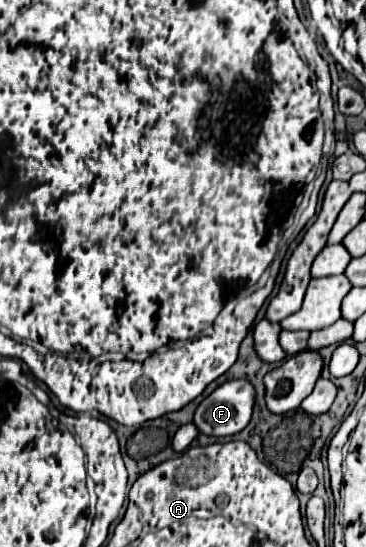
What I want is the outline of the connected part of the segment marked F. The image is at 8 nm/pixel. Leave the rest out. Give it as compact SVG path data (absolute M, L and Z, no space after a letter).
M226 381L196 407L192 423L204 435L234 435L248 425L252 405L254 387L248 381Z

